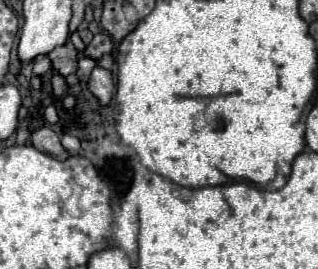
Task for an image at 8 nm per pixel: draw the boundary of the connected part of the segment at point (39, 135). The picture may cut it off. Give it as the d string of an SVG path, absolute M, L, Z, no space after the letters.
M40 127L40 129L36 129L36 131L32 133L32 145L34 145L38 151L42 151L42 153L52 155L54 159L60 159L60 161L62 161L62 157L64 157L64 159L68 157L66 149L60 145L58 133L52 131L50 127Z

